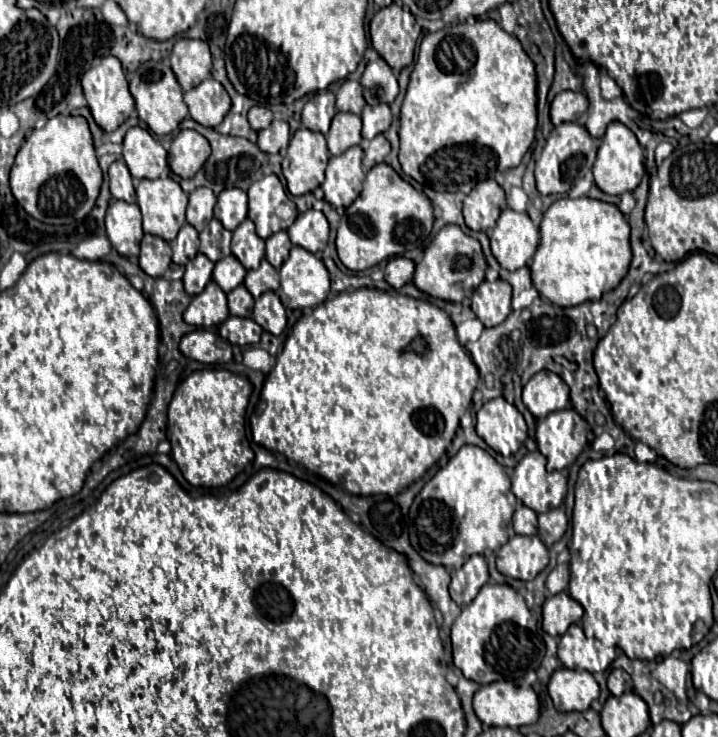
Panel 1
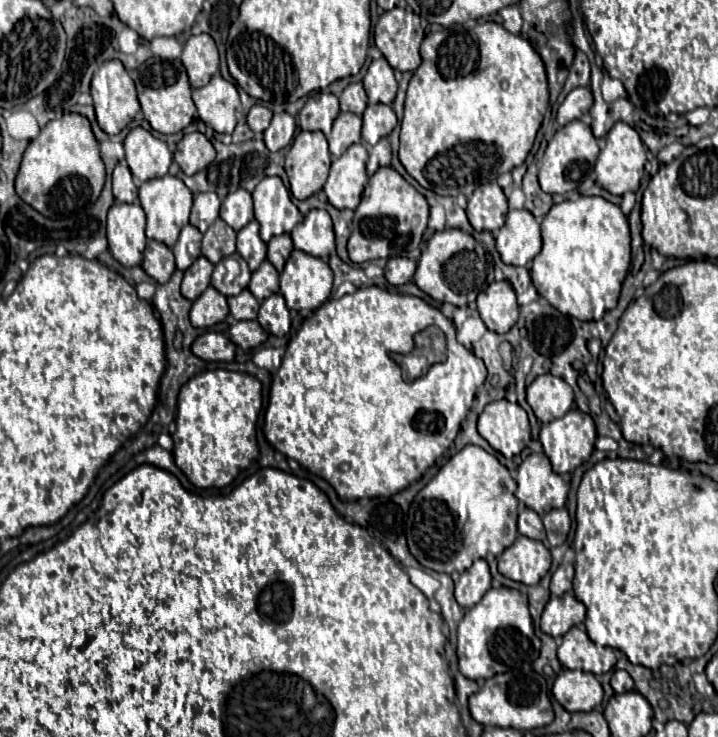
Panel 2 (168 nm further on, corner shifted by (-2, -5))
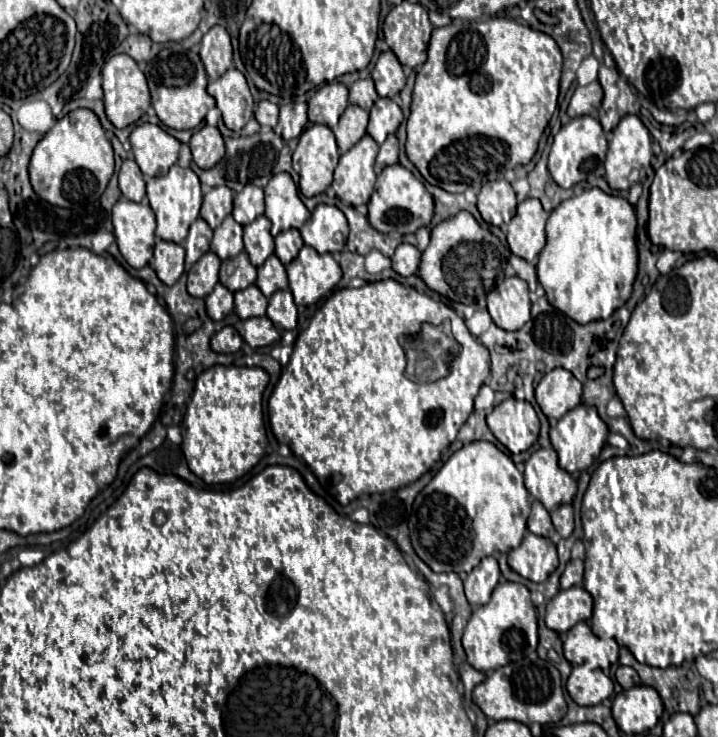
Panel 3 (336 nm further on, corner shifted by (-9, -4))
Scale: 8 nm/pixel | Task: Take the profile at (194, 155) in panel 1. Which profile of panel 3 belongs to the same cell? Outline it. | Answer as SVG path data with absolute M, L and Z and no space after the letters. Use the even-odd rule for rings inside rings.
M205 125L203 129L193 133L189 147L193 153L193 161L201 169L211 169L225 155L225 145L223 145L223 137L221 137L219 129L209 127L209 125Z

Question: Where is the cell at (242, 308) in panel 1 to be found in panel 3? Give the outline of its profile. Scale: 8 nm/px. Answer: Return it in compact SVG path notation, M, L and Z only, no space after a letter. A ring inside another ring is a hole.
M249 285L243 291L235 293L235 313L241 319L263 317L267 307L267 297L257 289L257 285Z

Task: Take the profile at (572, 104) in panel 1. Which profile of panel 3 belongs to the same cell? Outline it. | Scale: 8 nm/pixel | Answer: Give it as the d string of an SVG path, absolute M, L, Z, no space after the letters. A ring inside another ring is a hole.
M597 81L589 83L585 87L577 87L569 101L567 115L571 119L581 117L581 115L593 115L601 107L601 99L603 99L603 89Z

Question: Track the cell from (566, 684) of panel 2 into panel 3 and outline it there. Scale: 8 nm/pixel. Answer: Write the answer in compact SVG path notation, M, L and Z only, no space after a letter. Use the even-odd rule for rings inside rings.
M583 665L573 667L567 679L569 697L583 707L599 705L613 695L613 683L601 669L587 669Z

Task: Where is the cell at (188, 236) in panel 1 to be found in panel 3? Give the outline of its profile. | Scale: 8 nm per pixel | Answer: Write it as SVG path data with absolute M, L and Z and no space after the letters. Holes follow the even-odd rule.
M197 219L189 227L187 239L181 243L183 249L185 249L185 265L187 267L191 267L203 253L209 251L211 237L213 237L213 231L211 231L211 227L203 219Z

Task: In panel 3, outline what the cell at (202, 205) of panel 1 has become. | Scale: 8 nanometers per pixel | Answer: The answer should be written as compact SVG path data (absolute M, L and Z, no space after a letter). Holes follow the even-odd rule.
M213 187L203 197L201 219L205 219L211 229L217 229L221 221L231 213L233 209L231 201L233 201L233 191L229 191L229 187Z

